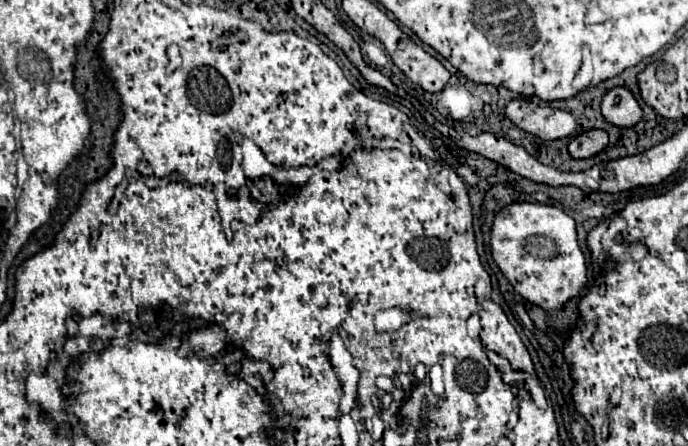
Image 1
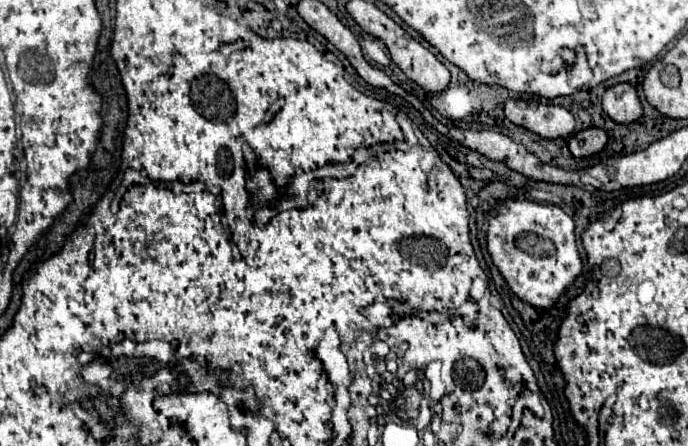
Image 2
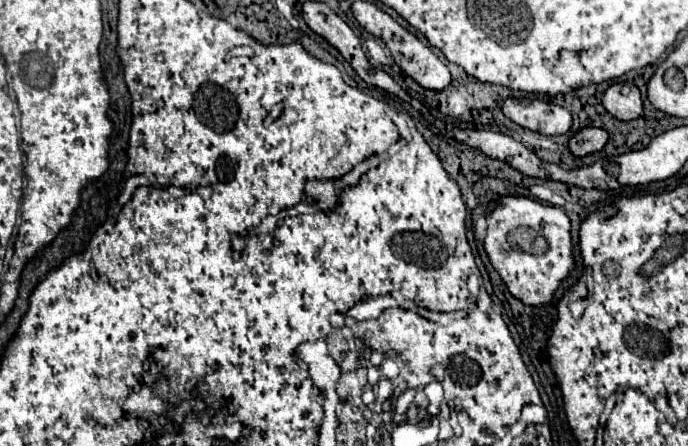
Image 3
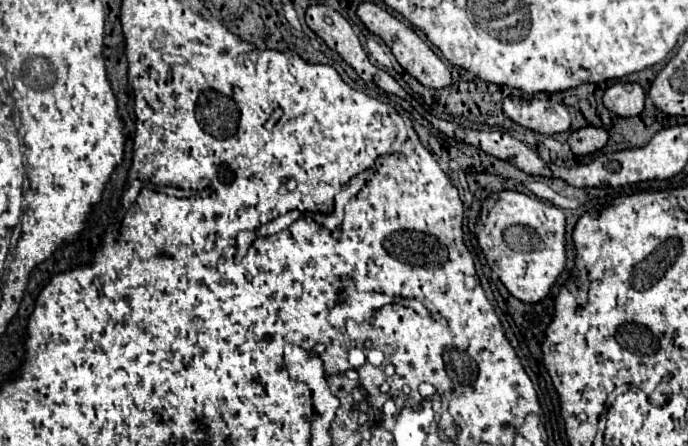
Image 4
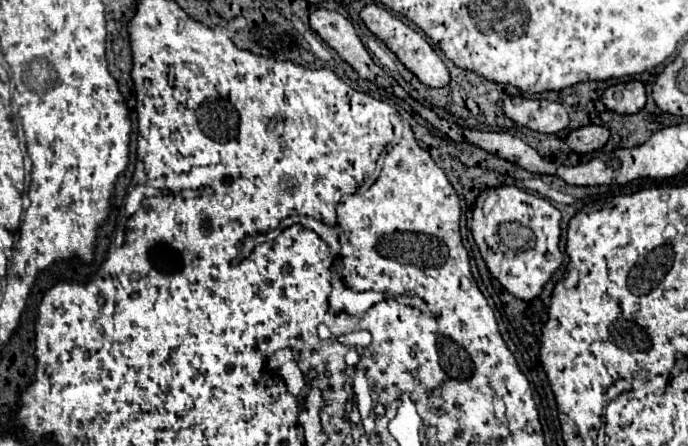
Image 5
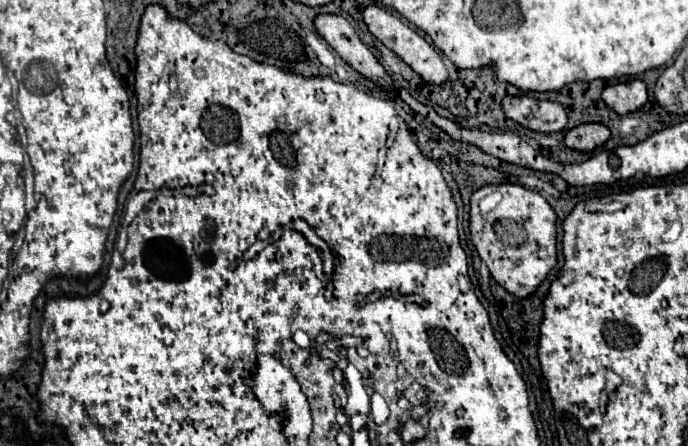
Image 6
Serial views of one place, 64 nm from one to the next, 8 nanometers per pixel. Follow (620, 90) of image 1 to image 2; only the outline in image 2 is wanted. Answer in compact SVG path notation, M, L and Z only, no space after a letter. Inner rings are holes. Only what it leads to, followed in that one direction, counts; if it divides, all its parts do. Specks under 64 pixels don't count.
M626 82L616 84L604 92L602 108L618 124L630 124L642 116L638 92L632 84Z

